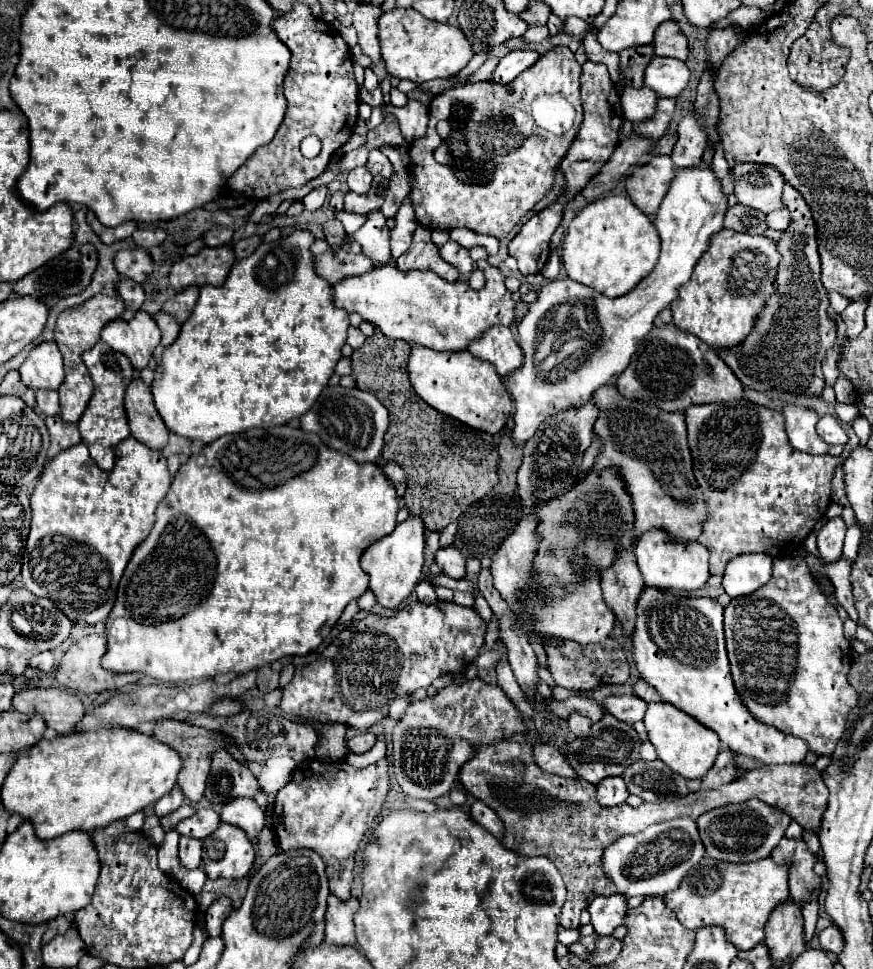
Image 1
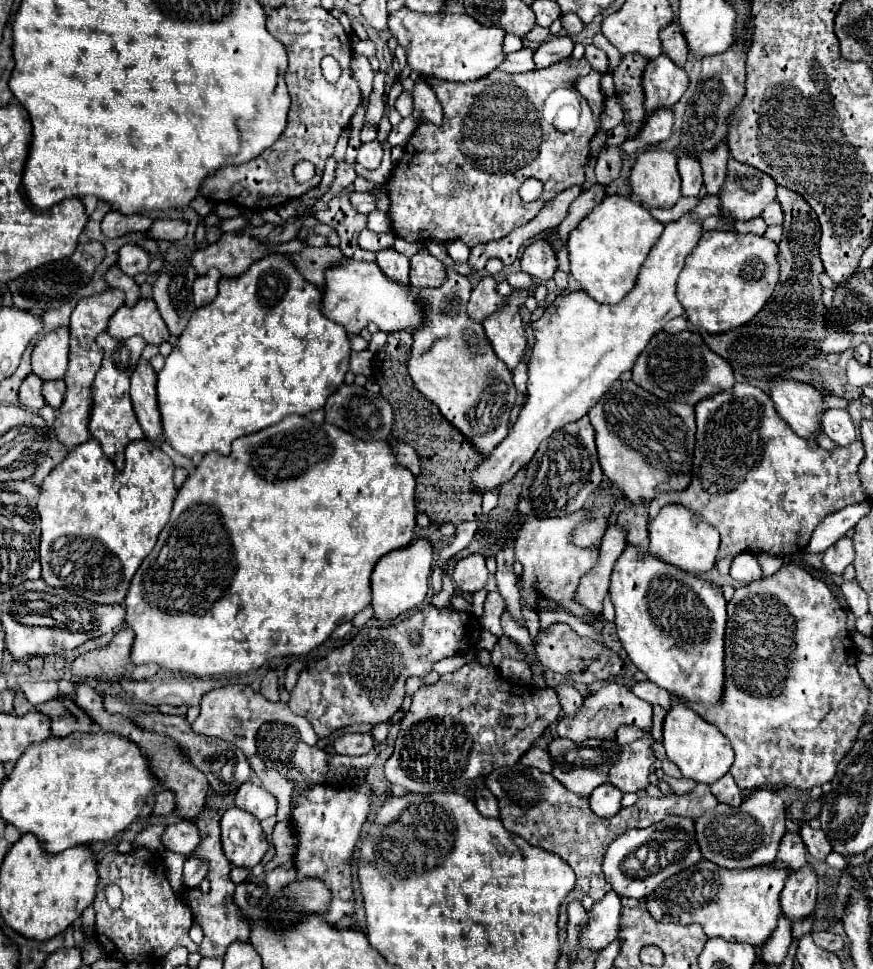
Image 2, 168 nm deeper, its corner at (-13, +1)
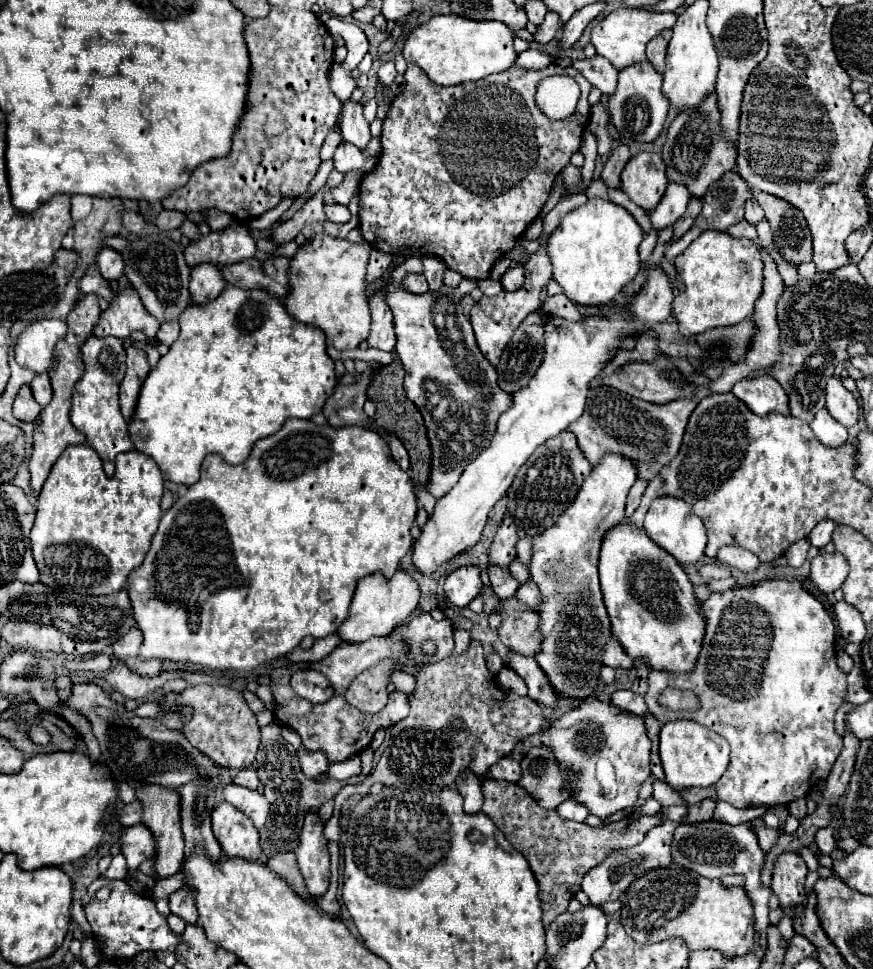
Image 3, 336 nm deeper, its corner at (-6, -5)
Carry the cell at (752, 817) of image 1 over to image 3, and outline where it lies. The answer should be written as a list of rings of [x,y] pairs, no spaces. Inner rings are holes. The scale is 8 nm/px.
[[[708,820],[704,824],[680,824],[676,828],[676,844],[672,848],[672,856],[676,864],[694,870],[706,878],[722,878],[726,874],[742,874],[746,878],[744,890],[748,892],[752,904],[754,904],[754,918],[756,918],[756,932],[760,934],[760,946],[766,946],[766,928],[770,924],[768,920],[768,898],[772,896],[772,890],[762,886],[760,872],[764,868],[764,852],[758,844],[758,836],[750,822],[744,824],[726,824],[726,822],[714,822]]]

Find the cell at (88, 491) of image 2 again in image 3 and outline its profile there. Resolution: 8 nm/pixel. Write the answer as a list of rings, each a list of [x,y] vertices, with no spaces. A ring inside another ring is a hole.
[[[68,446],[52,466],[50,476],[40,490],[36,520],[30,532],[34,560],[40,570],[40,582],[62,594],[70,594],[70,590],[92,596],[120,592],[128,580],[128,574],[142,564],[146,552],[150,550],[150,540],[158,528],[158,520],[162,518],[162,494],[162,472],[150,456],[134,450],[116,456],[116,474],[108,478],[104,474],[102,460],[92,446]]]

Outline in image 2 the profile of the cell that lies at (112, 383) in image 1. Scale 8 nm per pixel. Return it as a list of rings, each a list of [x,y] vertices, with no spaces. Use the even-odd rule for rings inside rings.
[[[103,332],[97,336],[97,344],[103,348],[103,362],[91,384],[91,398],[93,398],[91,418],[93,420],[89,418],[89,432],[95,440],[99,440],[103,452],[109,456],[113,466],[117,470],[121,470],[125,466],[125,446],[133,440],[145,438],[145,434],[135,418],[131,400],[129,400],[129,378],[131,378],[147,342],[141,336],[131,336],[127,340],[119,340],[119,338],[109,336],[107,332]]]

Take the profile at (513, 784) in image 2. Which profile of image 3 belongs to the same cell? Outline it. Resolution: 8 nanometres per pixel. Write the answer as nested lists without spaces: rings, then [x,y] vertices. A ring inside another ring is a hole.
[[[488,778],[482,782],[482,792],[486,798],[482,812],[498,826],[498,830],[508,838],[508,842],[516,850],[520,850],[530,862],[530,868],[540,884],[540,900],[544,912],[542,922],[546,926],[552,924],[552,920],[556,920],[568,908],[568,902],[580,892],[582,876],[590,868],[600,864],[610,850],[630,848],[638,844],[648,832],[648,828],[652,828],[658,818],[662,820],[660,814],[644,816],[644,830],[636,830],[630,822],[626,822],[626,818],[592,828],[588,824],[580,824],[574,820],[560,820],[556,810],[540,808],[540,804],[536,804],[532,796],[524,792],[524,788],[512,782]]]

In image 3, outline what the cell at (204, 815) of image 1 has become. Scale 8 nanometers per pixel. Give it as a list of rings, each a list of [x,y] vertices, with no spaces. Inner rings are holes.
[[[144,824],[126,828],[124,836],[120,838],[120,844],[122,844],[122,854],[126,856],[130,870],[138,870],[140,862],[156,856],[154,854],[156,840],[154,840],[152,832],[148,832],[148,828],[144,828]]]

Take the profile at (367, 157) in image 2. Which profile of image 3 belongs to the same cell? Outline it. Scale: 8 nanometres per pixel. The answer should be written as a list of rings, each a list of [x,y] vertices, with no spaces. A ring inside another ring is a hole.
[[[350,100],[344,104],[344,116],[342,116],[342,138],[346,142],[356,144],[364,152],[366,144],[370,142],[370,126],[362,116],[362,104],[352,104]]]

